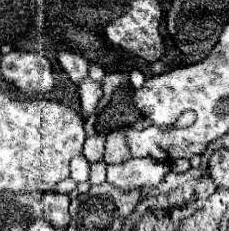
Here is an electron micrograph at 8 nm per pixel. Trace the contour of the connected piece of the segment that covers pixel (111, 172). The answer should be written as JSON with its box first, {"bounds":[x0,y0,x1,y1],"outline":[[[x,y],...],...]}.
{"bounds":[107,158,169,190],"outline":[[[131,158],[119,166],[107,166],[107,182],[123,190],[155,188],[169,170],[169,164],[151,158]]]}

